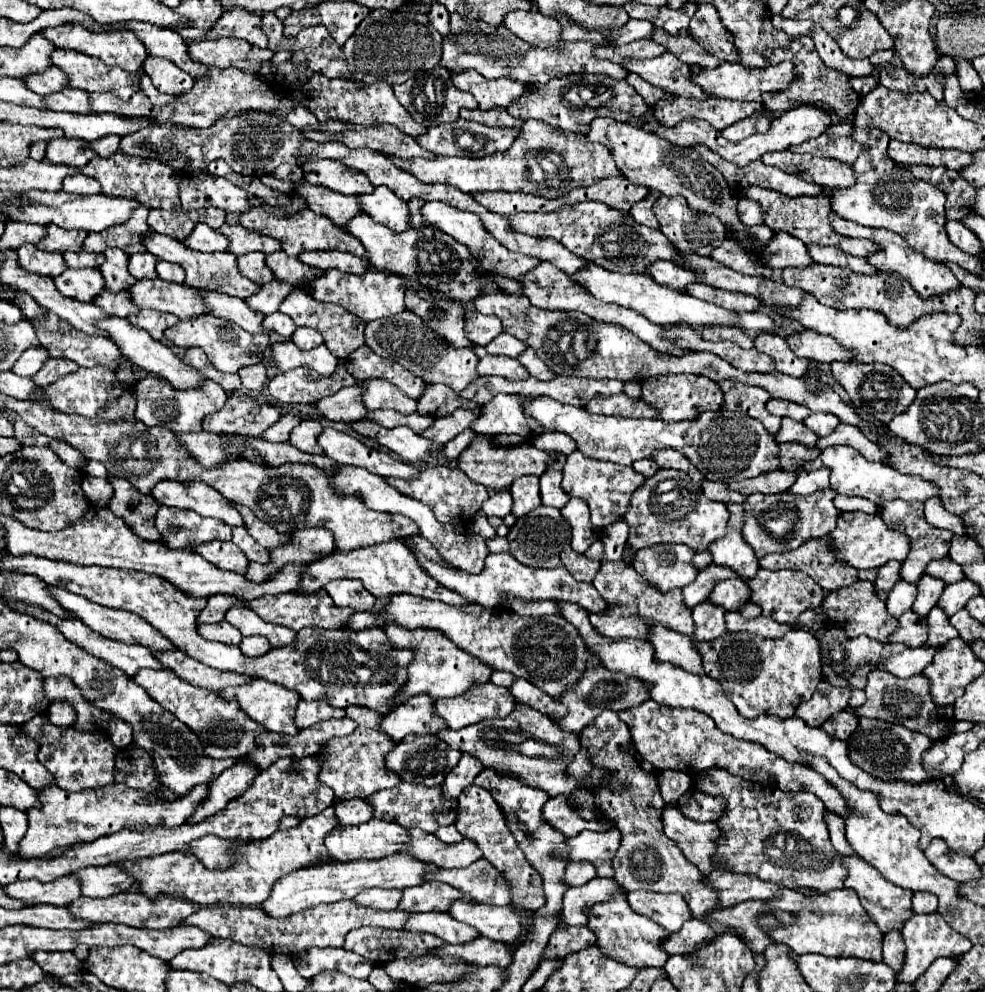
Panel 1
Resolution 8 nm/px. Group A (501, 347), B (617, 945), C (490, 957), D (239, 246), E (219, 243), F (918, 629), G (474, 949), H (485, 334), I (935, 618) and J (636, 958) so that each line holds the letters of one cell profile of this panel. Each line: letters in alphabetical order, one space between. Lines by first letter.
A
B J
C G
D
E
F
H
I

